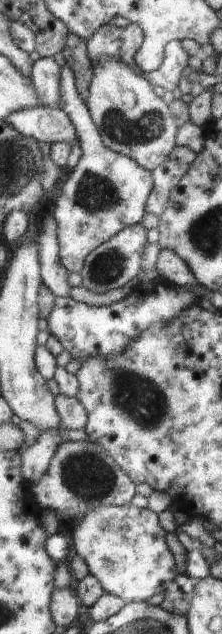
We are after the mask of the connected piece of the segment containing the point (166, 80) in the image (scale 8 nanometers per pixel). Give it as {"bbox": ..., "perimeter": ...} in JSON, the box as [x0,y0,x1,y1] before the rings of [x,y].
{"bbox":[146,40,192,91],"perimeter":[[[173,40],[166,50],[163,65],[147,73],[146,76],[154,86],[163,87],[166,91],[177,91],[181,85],[181,79],[192,75],[189,61],[191,61],[191,55],[183,47],[183,40]]]}

